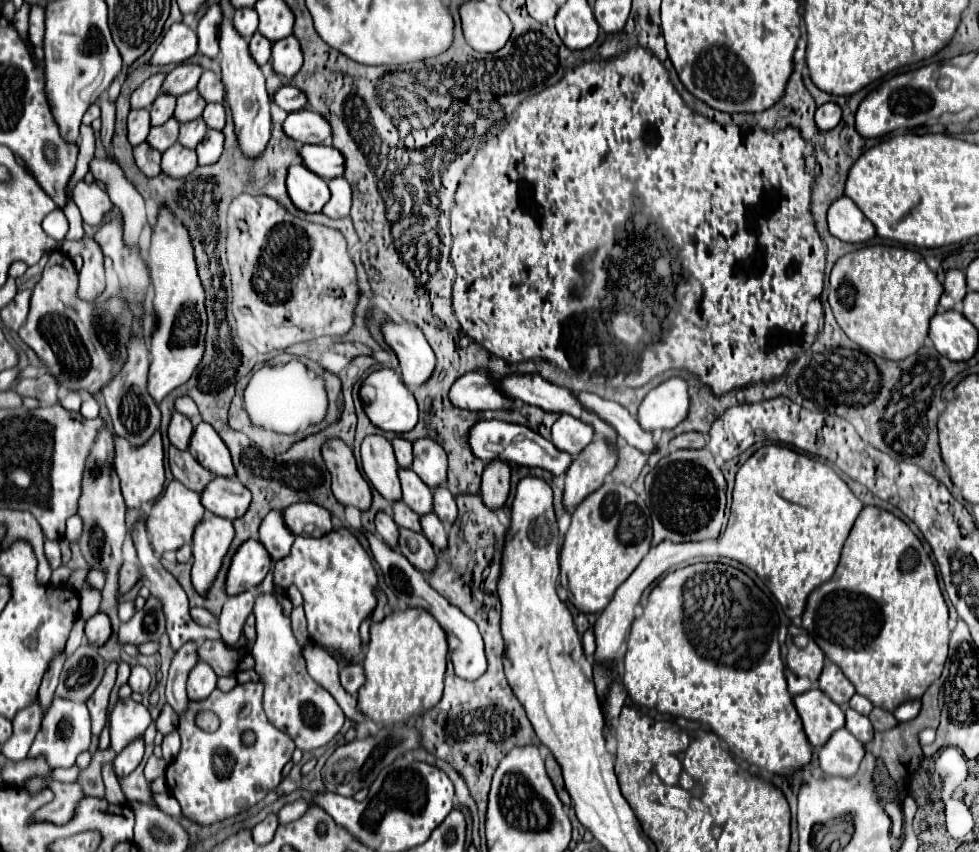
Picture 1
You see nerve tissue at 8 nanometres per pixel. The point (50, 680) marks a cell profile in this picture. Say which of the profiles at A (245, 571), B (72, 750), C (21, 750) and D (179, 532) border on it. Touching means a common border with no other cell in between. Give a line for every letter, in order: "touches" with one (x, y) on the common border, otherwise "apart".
A: apart
B: touches (50, 702)
C: touches (40, 703)
D: apart

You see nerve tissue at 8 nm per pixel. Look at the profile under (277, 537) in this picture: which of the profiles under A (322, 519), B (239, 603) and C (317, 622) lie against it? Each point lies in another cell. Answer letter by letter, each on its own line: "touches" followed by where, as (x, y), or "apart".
A: touches (285, 525)
B: apart
C: touches (287, 553)

